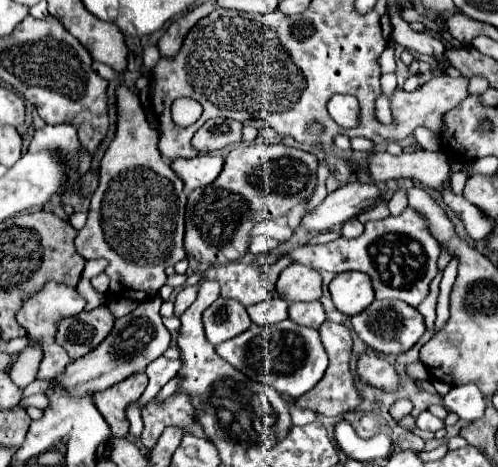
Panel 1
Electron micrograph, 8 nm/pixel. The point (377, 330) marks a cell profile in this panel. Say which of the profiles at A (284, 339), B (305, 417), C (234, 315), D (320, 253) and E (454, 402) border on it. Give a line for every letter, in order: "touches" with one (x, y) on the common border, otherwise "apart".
A: apart
B: apart
C: apart
D: touches (398, 300)
E: apart

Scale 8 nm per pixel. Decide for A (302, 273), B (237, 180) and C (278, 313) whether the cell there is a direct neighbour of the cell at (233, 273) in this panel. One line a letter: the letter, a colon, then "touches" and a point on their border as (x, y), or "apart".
A: touches (279, 276)
B: touches (224, 264)
C: touches (260, 301)

